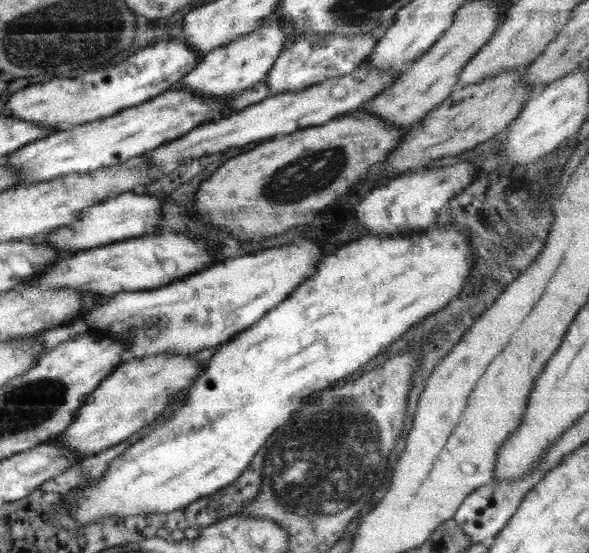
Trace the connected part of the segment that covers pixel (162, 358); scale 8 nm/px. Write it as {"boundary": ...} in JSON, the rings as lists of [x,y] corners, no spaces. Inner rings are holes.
{"boundary":[[[157,354],[121,363],[88,395],[71,425],[54,439],[73,452],[76,459],[85,459],[137,436],[166,408],[174,407],[171,403],[177,391],[189,388],[201,375],[203,368],[197,354]]]}

